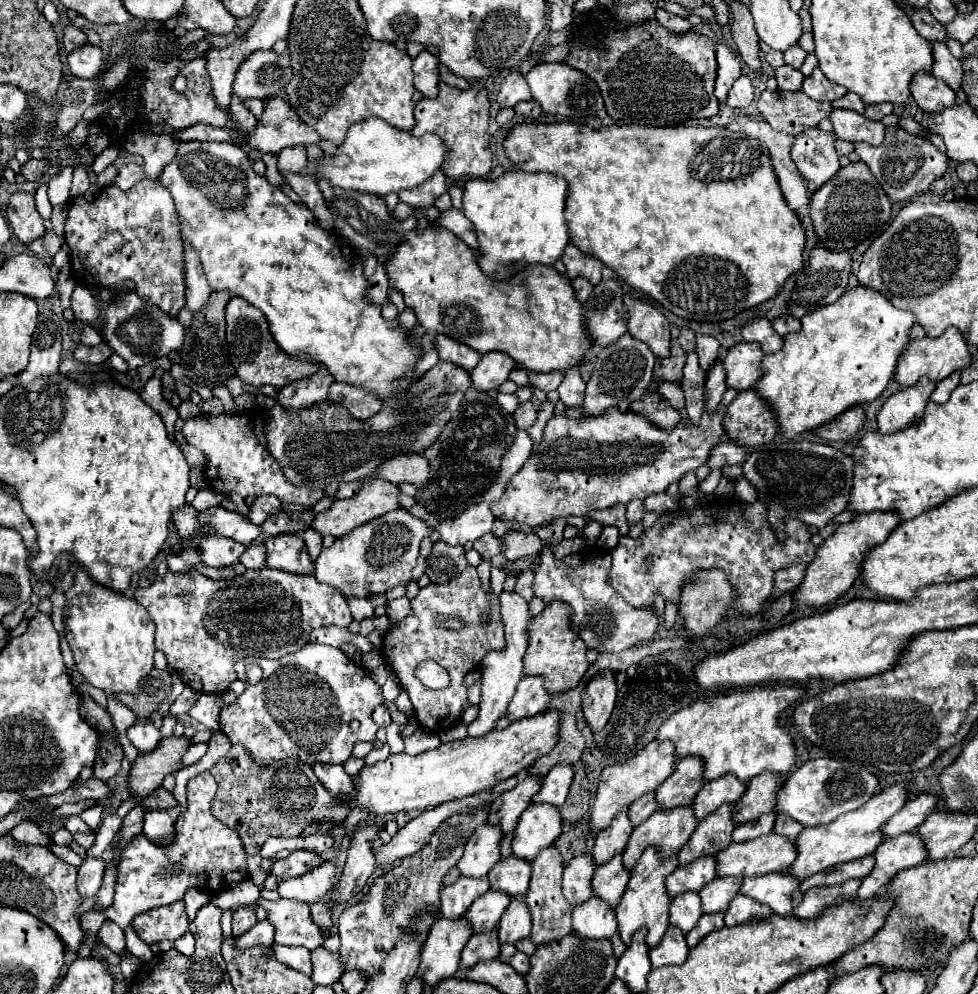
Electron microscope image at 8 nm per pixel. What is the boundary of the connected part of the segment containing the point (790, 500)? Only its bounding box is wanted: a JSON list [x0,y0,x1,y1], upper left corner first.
[741,439,853,541]

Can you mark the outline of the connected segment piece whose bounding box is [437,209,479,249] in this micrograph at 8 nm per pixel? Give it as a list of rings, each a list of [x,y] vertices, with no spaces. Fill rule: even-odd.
[[[449,209],[449,211],[443,211],[437,225],[445,227],[447,231],[455,233],[457,237],[461,237],[461,241],[465,241],[471,249],[477,249],[479,247],[479,241],[477,241],[477,233],[473,229],[473,223],[457,209]]]

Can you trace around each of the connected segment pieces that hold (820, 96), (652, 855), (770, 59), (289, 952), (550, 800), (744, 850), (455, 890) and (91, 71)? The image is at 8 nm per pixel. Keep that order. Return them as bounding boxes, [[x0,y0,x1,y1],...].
[[803,67,847,101],[615,847,677,947],[759,43,785,67],[275,945,311,975],[531,765,573,809],[717,833,795,877],[441,877,489,919],[69,45,103,79]]

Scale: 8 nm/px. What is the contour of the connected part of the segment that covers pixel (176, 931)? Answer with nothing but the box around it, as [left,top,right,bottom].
[131,901,189,945]

